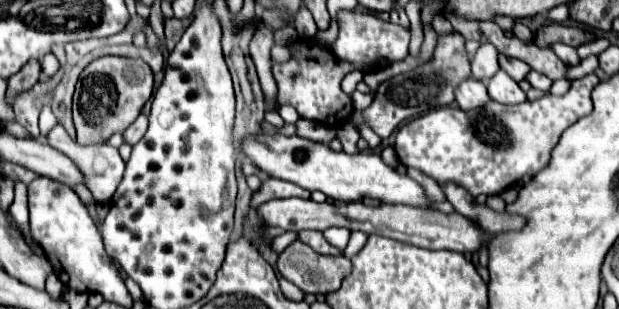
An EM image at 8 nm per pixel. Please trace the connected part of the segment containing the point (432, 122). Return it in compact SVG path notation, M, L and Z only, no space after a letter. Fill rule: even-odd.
M590 73L572 81L570 91L562 97L546 95L520 105L490 101L486 107L472 111L462 111L456 105L430 109L430 113L416 117L398 129L394 149L402 165L424 171L438 185L456 183L472 197L498 195L522 179L522 175L532 177L548 165L550 151L560 141L560 135L592 111L590 93L598 81L600 79Z

